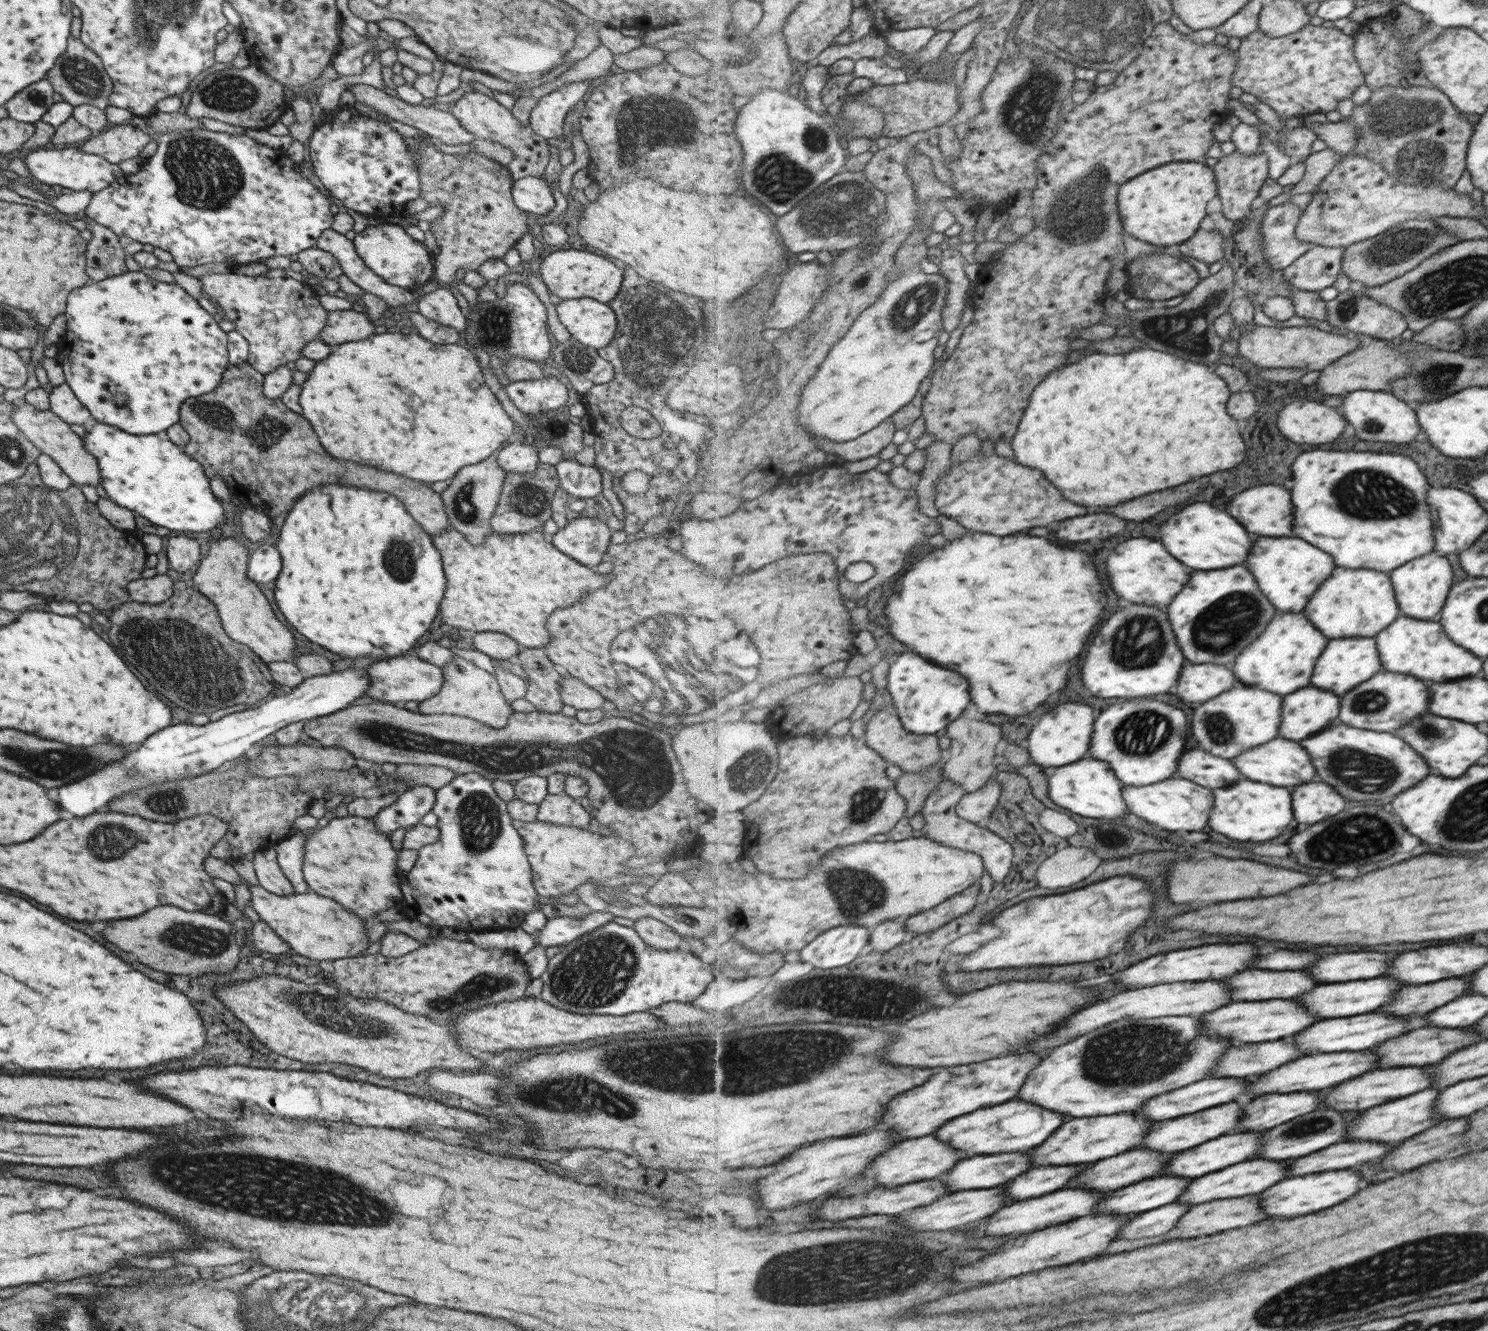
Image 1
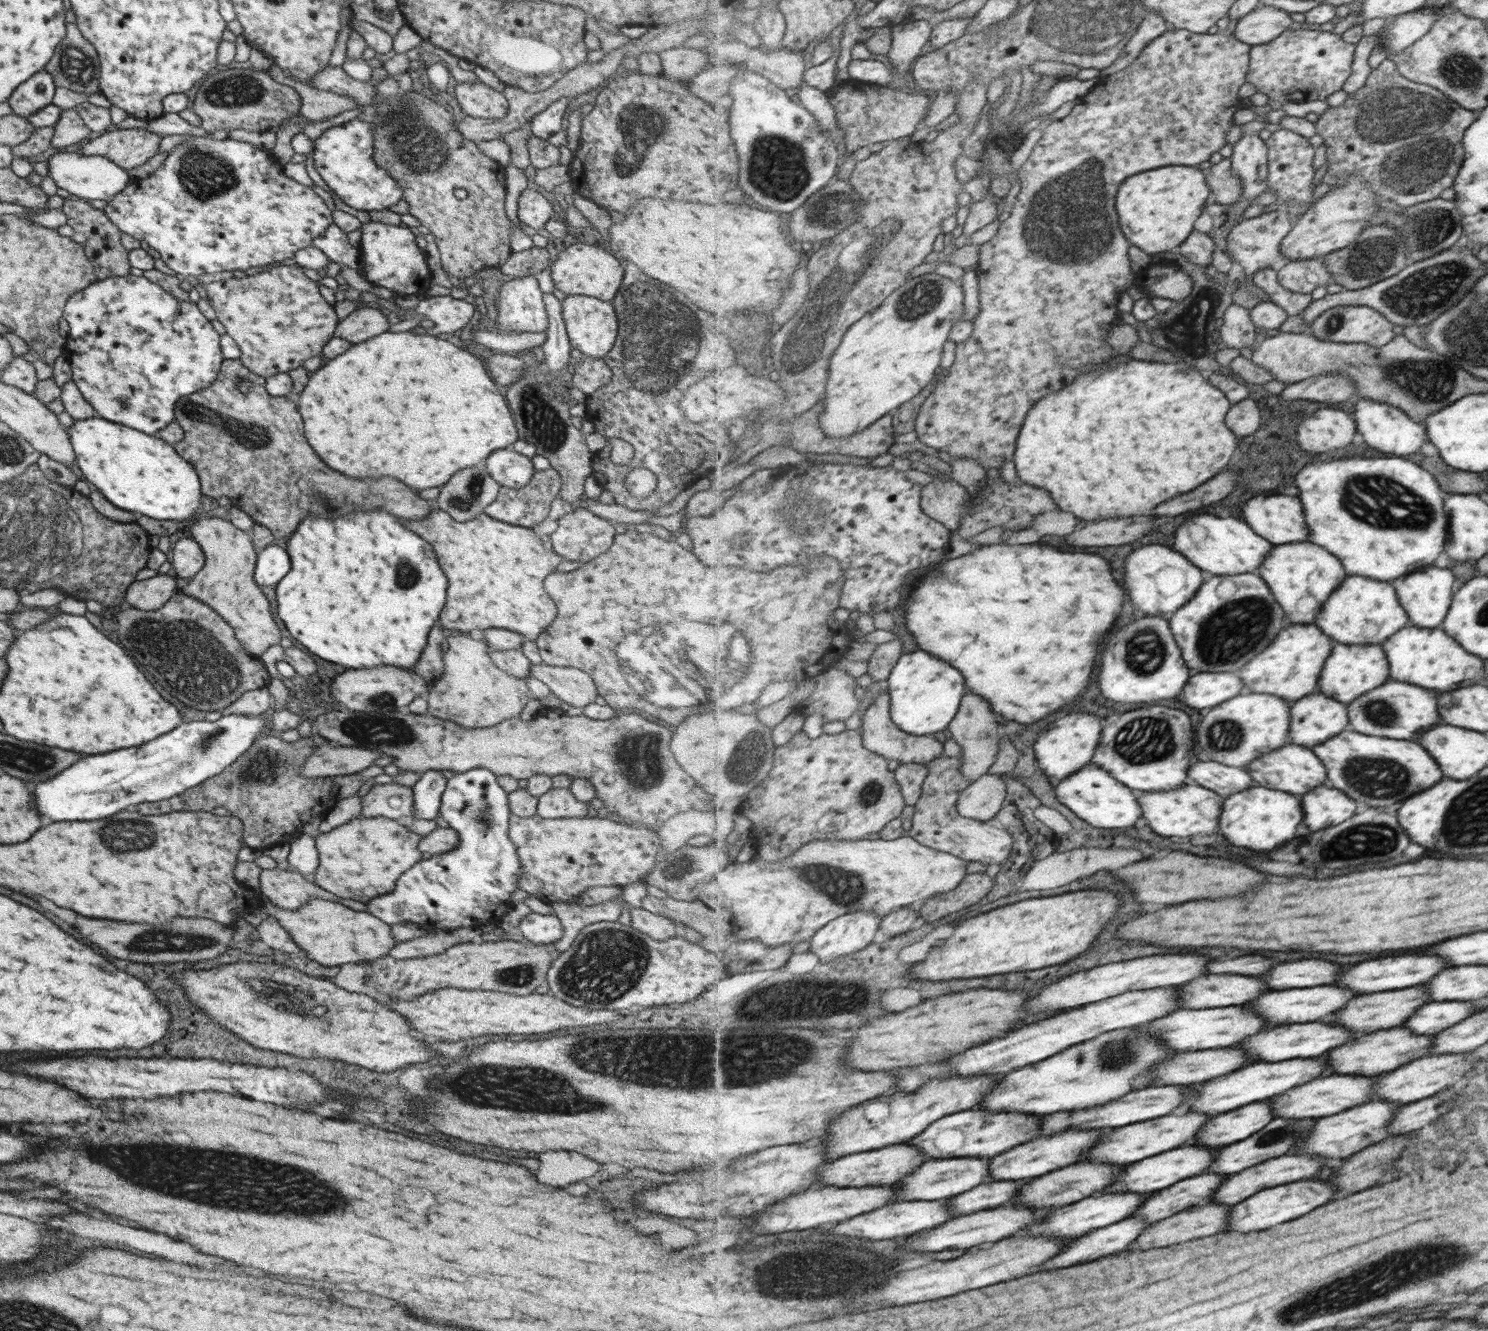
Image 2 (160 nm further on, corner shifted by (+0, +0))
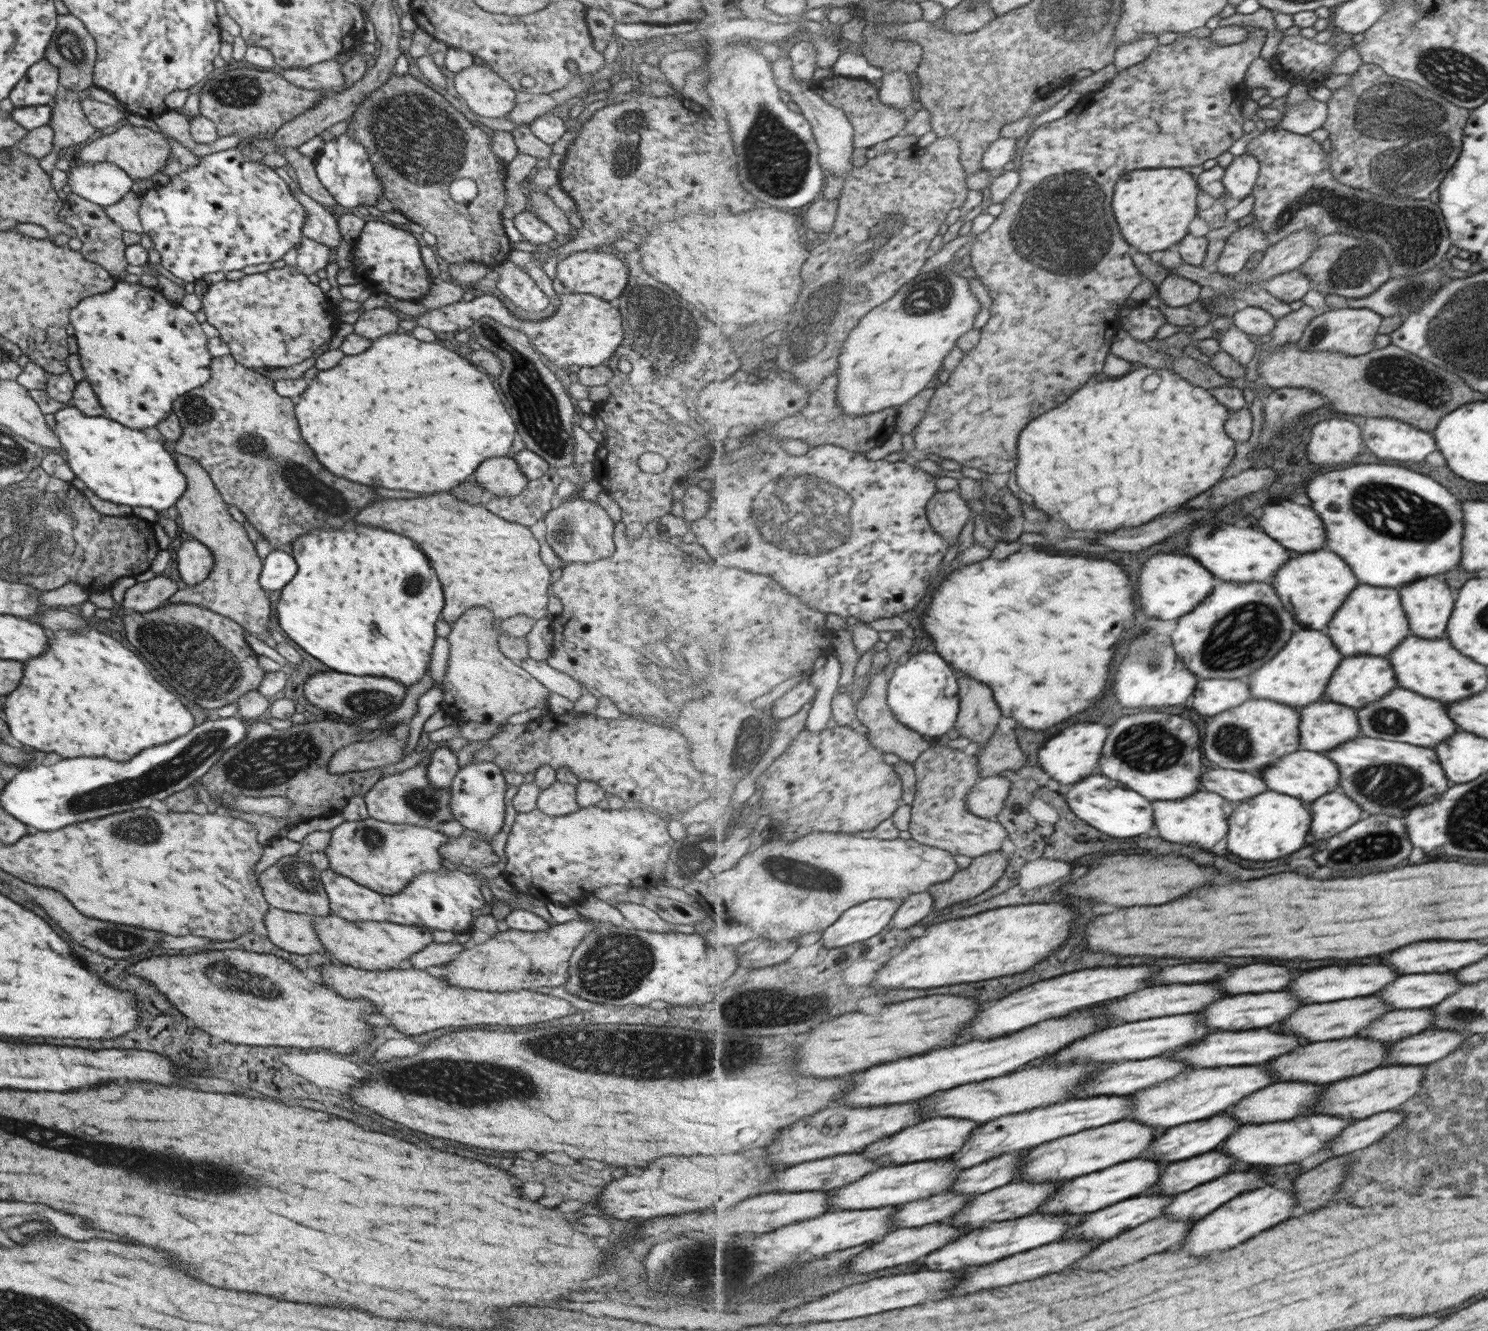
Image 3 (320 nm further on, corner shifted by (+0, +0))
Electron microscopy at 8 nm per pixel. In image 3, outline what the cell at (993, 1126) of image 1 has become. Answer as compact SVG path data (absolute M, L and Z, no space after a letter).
M937 1117L925 1119L915 1126L905 1127L900 1133L888 1136L872 1145L866 1146L863 1151L868 1158L876 1160L880 1166L903 1165L927 1160L945 1159L961 1150L966 1140L981 1123L969 1118Z

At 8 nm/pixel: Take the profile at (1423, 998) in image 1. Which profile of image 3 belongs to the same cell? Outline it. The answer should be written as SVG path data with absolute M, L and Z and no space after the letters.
M1373 996L1367 998L1351 998L1345 1002L1327 1002L1327 1004L1311 1004L1303 1006L1299 1012L1295 1010L1289 1018L1269 1026L1273 1032L1283 1032L1283 1034L1297 1034L1301 1038L1307 1038L1309 1042L1323 1042L1323 1040L1339 1040L1339 1038L1349 1038L1359 1034L1359 1030L1365 1030L1369 1022L1375 1022L1377 1016L1385 1014L1389 1008Z

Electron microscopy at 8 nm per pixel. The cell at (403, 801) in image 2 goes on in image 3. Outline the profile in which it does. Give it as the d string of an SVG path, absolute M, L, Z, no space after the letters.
M418 764L398 774L375 781L364 794L364 805L369 817L391 824L409 824L436 830L437 825L452 819L449 808L450 788L438 789L430 785L426 766Z

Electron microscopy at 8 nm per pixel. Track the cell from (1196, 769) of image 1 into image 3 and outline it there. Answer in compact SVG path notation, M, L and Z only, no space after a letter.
M1223 768L1209 770L1207 774L1203 774L1203 786L1205 790L1213 790L1233 802L1241 802L1269 790L1267 784L1253 774Z

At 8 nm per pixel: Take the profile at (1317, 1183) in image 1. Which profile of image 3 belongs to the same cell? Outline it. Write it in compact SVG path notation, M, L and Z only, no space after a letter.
M1270 1181L1270 1184L1267 1183L1265 1187L1233 1197L1233 1200L1227 1201L1227 1204L1220 1206L1215 1212L1198 1219L1190 1228L1181 1250L1191 1252L1195 1256L1211 1256L1221 1250L1235 1248L1251 1240L1253 1236L1285 1222L1287 1218L1291 1218L1291 1210L1297 1212L1297 1208L1298 1198L1294 1190L1273 1188Z

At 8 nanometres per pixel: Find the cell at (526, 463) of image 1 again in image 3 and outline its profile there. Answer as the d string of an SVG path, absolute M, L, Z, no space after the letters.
M510 454L487 458L477 465L471 475L476 484L495 497L519 495L528 481Z

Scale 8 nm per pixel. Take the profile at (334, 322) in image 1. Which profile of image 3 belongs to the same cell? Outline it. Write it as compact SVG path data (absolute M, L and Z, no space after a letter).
M378 307L370 310L362 310L353 326L353 334L358 334L364 339L375 340L384 334L395 332L397 328L397 316L387 307Z

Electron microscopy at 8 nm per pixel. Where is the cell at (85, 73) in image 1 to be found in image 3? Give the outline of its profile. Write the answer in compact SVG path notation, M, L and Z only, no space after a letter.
M71 14L56 17L56 26L47 50L45 50L44 59L47 59L53 67L58 70L58 84L65 90L83 91L92 86L93 65L96 58L96 49L94 41L83 24L75 19Z

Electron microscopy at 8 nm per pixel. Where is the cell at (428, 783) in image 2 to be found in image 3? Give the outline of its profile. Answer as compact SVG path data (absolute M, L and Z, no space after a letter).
M447 747L435 748L430 754L430 761L425 774L430 785L442 789L450 786L453 776L458 772L456 752Z

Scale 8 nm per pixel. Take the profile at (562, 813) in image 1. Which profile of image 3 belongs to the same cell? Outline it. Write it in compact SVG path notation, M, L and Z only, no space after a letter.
M553 781L547 788L539 791L536 808L549 816L571 814L579 808L575 793L576 785Z

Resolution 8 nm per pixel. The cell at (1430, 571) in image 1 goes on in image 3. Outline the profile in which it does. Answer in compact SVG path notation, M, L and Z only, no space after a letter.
M1421 578L1421 582L1413 582L1413 586L1401 588L1400 602L1408 617L1408 632L1410 635L1435 640L1447 634L1449 612L1453 606L1451 592L1443 580L1437 578Z

